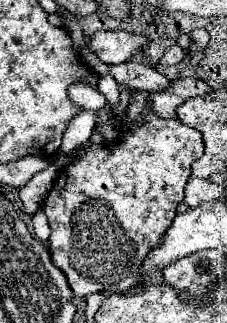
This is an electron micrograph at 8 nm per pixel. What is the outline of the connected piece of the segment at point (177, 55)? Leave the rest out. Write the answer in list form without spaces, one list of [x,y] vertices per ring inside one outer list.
[[[174,44],[174,46],[170,46],[170,48],[166,50],[166,54],[160,58],[160,64],[164,64],[164,66],[180,64],[180,62],[186,58],[186,54],[188,54],[188,50],[184,50],[184,48],[180,48],[178,44]]]

